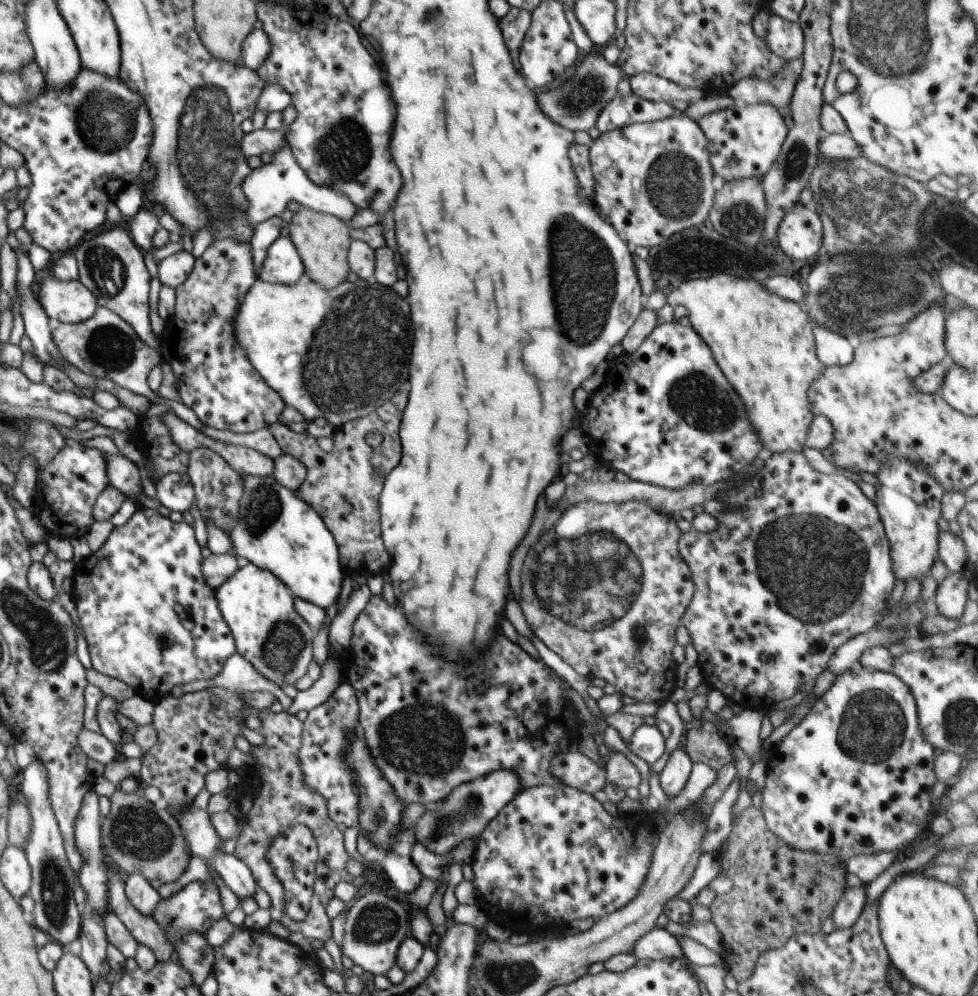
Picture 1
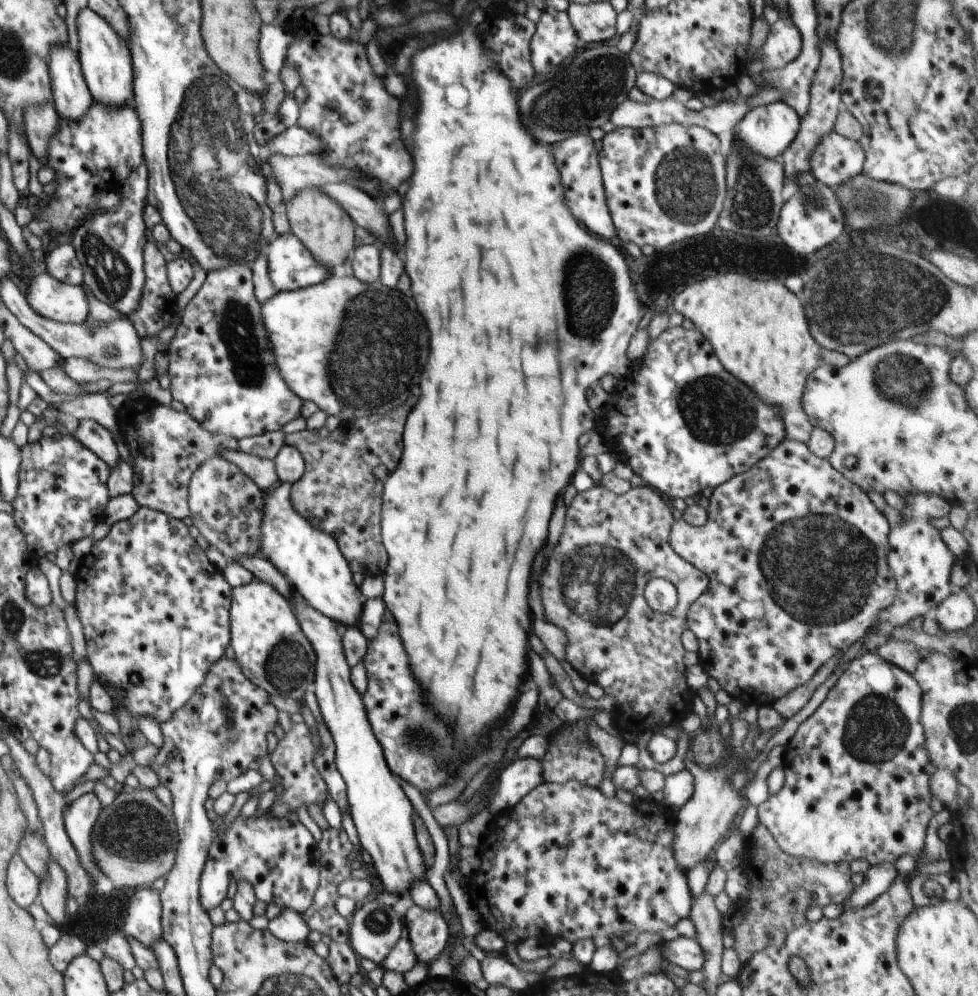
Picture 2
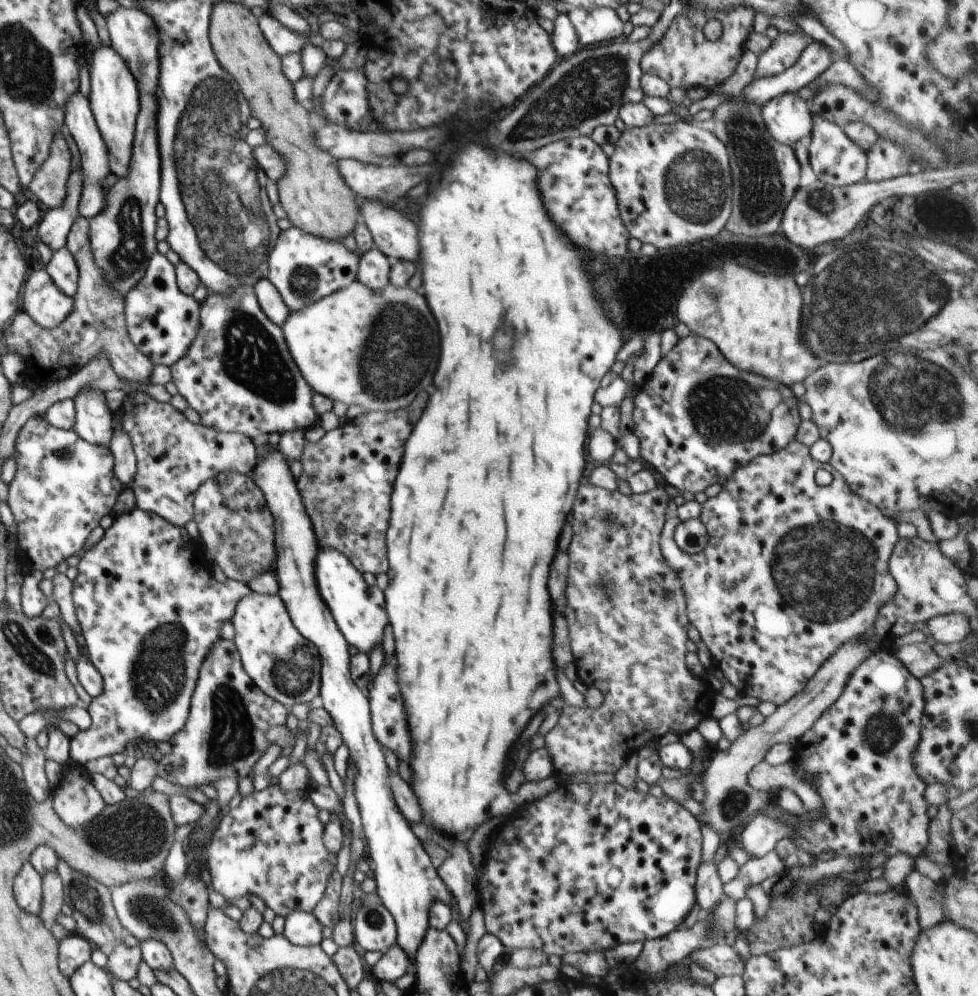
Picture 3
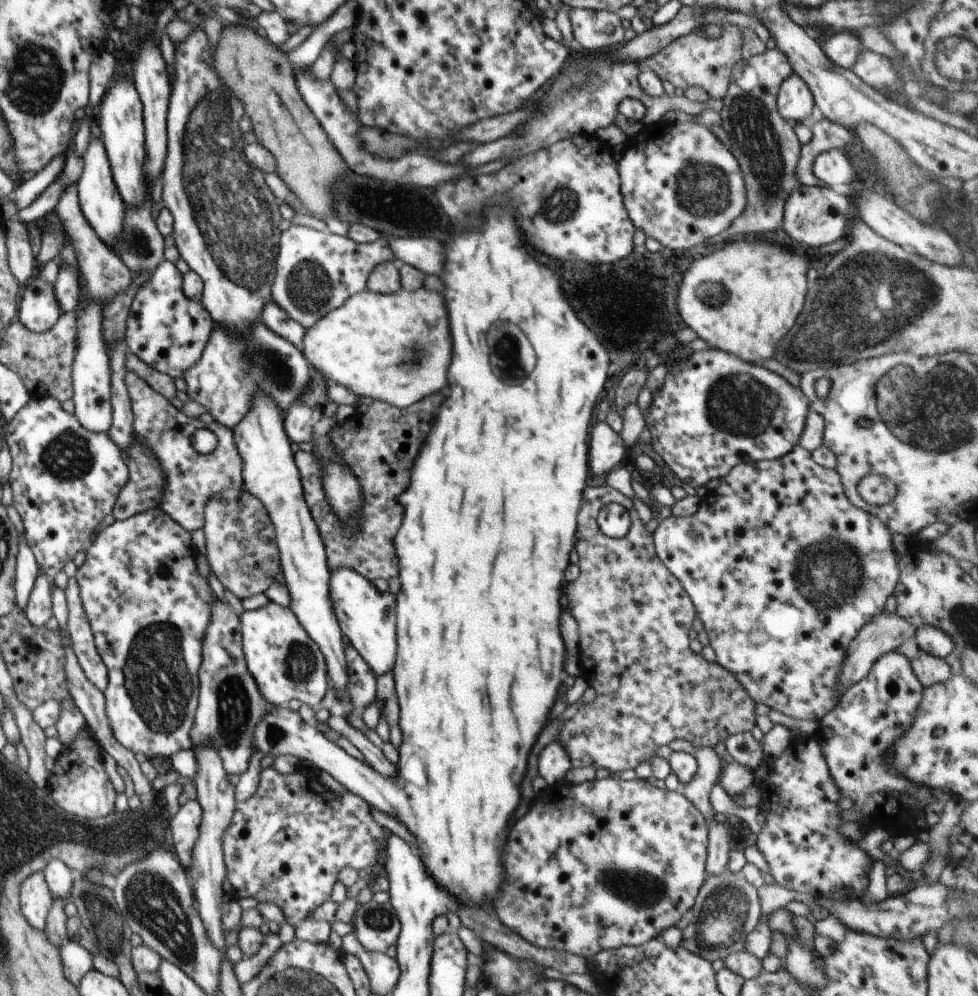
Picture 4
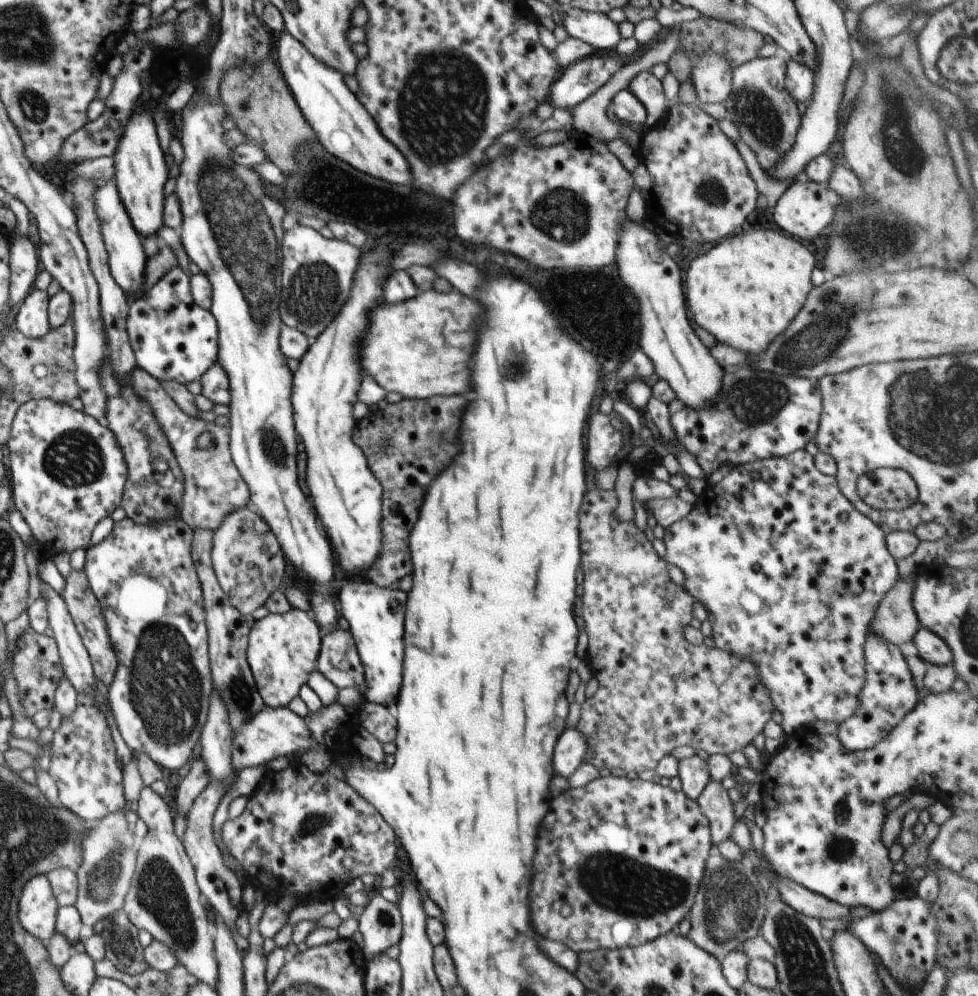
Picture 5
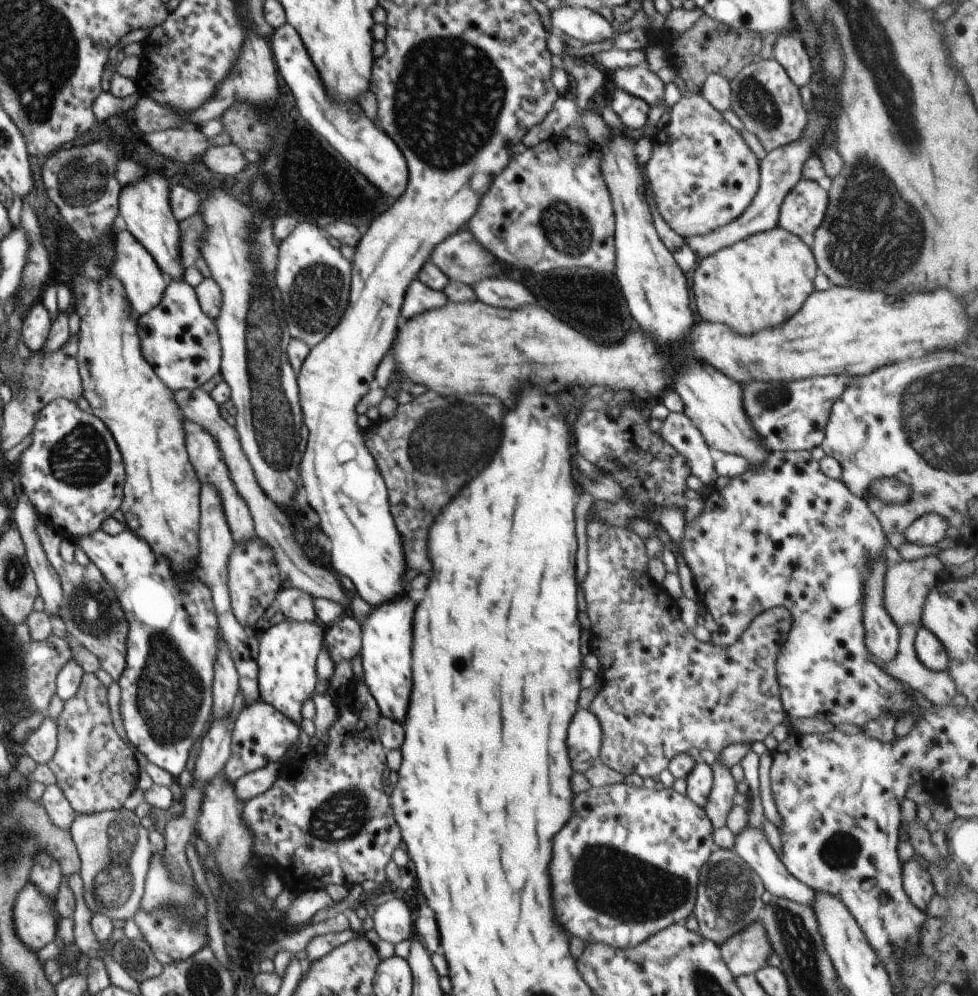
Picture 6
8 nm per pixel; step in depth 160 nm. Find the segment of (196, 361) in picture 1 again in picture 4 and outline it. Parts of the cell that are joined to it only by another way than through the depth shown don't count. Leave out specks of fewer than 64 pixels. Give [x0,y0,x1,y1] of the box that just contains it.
[182,319,312,430]

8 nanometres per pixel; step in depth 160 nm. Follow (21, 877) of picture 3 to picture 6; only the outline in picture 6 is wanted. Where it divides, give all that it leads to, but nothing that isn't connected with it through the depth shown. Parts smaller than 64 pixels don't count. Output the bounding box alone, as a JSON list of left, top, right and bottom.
[13,882,56,953]

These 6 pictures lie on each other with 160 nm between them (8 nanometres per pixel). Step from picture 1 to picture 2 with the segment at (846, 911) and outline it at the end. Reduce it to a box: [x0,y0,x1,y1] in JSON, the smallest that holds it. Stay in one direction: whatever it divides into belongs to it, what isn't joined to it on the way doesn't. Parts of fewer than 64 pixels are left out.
[844,863,898,909]

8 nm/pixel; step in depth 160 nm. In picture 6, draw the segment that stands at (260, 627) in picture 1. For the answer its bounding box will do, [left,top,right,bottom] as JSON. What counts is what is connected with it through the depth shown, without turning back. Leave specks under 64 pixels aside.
[256,619,325,726]

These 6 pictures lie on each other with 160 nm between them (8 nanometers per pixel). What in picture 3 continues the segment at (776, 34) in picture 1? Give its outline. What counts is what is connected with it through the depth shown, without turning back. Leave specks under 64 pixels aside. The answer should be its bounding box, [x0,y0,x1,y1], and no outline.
[754,33,807,80]

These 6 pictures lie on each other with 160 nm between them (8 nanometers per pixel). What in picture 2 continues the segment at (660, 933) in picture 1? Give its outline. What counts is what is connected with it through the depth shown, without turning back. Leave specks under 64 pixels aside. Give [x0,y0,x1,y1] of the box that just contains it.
[660,936,705,971]

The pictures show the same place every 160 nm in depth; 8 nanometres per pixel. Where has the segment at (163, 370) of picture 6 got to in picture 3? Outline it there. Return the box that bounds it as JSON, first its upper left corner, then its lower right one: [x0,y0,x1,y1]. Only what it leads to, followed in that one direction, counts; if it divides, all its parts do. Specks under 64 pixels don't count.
[125,252,200,367]

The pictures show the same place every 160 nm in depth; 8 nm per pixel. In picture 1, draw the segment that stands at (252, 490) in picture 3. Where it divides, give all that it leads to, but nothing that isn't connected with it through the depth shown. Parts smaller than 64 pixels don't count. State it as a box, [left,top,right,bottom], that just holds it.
[188,448,242,533]

